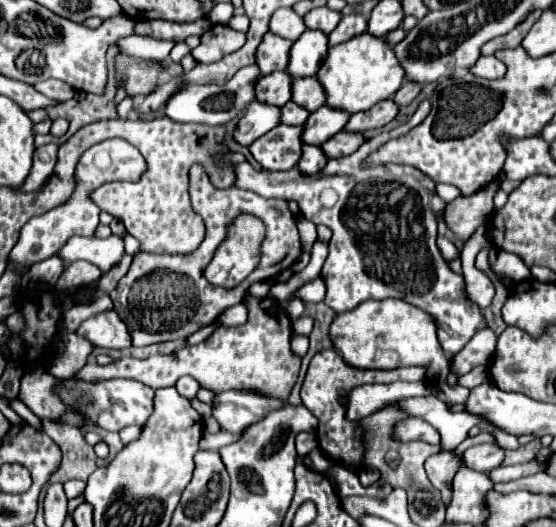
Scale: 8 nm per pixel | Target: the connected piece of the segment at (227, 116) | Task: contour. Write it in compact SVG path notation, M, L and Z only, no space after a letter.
M258 65L242 67L226 85L186 85L164 107L164 113L178 123L206 123L224 125L226 121L240 117L250 101L254 101L254 83L260 77Z

